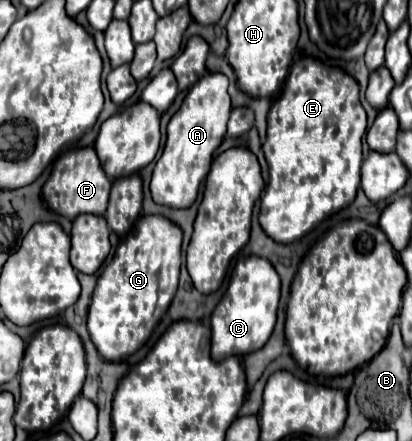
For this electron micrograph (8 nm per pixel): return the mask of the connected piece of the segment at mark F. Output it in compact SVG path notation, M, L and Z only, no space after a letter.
M76 148L76 150L68 150L64 154L60 154L60 158L54 162L52 166L52 174L48 178L48 182L42 188L42 196L46 200L46 204L74 220L80 214L104 214L106 206L108 206L108 194L110 194L110 180L106 178L100 160L96 156L94 148Z

